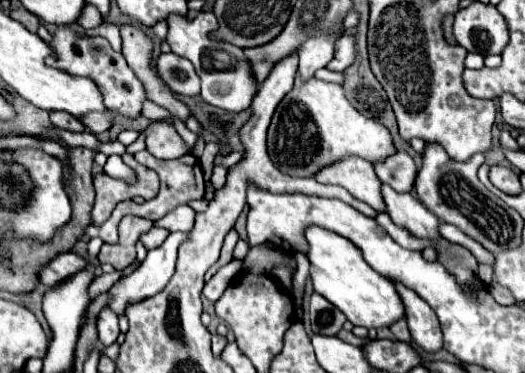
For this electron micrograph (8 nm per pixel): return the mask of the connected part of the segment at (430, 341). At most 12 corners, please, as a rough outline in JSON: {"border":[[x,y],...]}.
{"border":[[395,284],[413,340],[427,352],[443,348],[439,320],[411,288]]}

